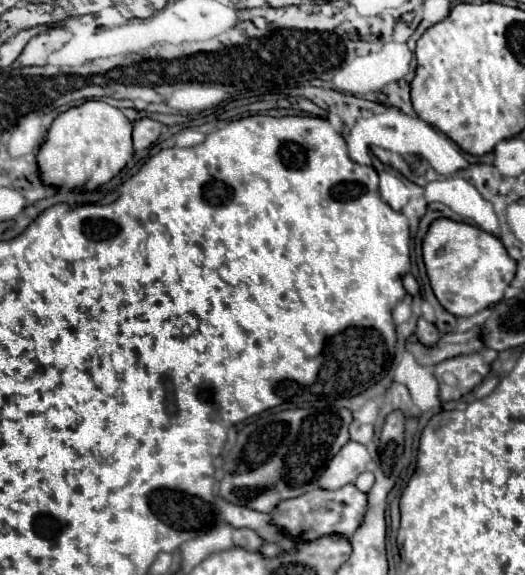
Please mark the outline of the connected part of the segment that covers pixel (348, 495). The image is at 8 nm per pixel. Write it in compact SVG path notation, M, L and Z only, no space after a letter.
M347 484L345 488L339 490L313 488L297 498L281 500L271 512L271 524L285 530L287 536L297 538L301 542L311 542L327 534L351 536L361 526L361 520L365 516L365 504L367 504L367 494L359 492L353 484Z

